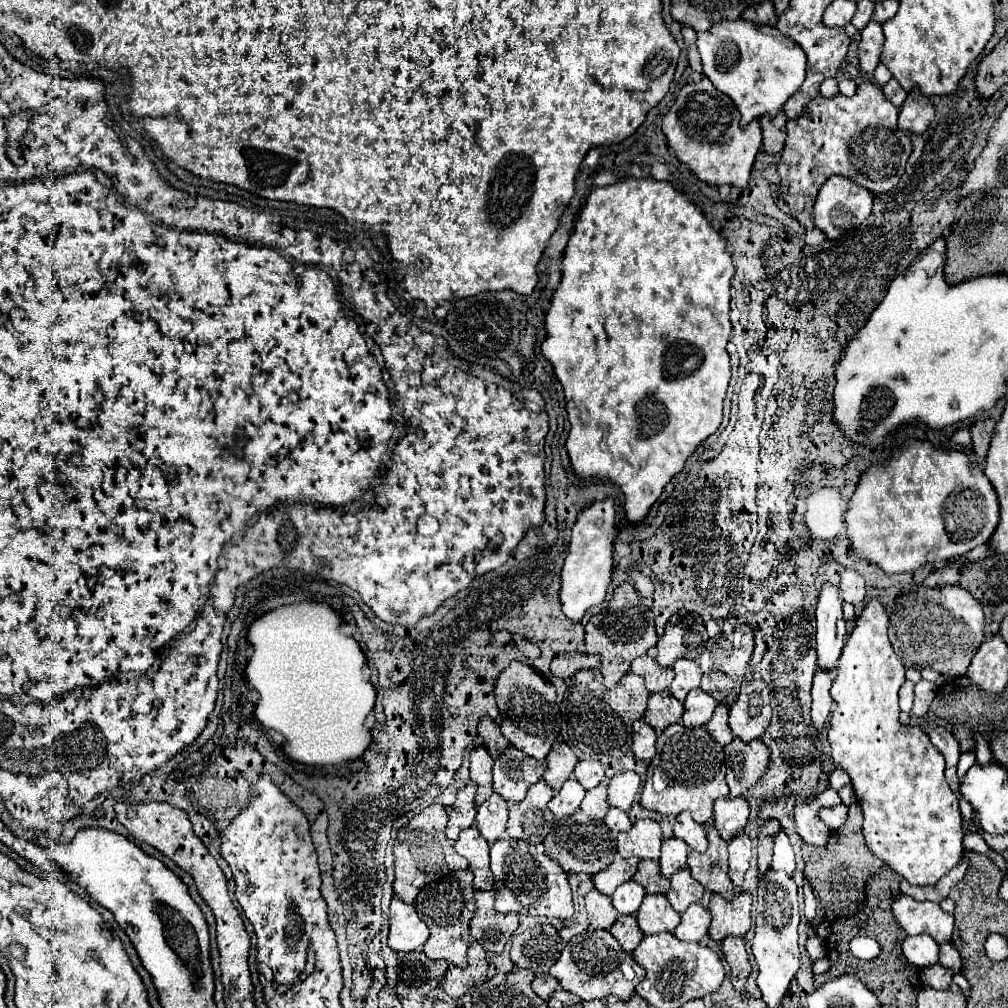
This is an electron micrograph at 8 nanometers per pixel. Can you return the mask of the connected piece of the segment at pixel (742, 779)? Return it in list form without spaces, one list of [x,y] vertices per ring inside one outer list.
[[[733,739],[729,745],[725,745],[725,765],[727,765],[729,797],[745,795],[767,771],[769,749],[759,739],[749,743]]]

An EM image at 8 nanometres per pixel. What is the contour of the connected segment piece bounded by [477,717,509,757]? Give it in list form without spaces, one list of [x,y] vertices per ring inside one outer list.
[[[483,717],[483,719],[479,721],[479,727],[477,727],[477,729],[479,729],[479,735],[483,737],[485,749],[487,749],[493,757],[497,757],[499,753],[503,753],[503,751],[507,749],[509,741],[503,739],[503,735],[501,735],[501,731],[499,731],[499,725],[497,725],[493,719]]]

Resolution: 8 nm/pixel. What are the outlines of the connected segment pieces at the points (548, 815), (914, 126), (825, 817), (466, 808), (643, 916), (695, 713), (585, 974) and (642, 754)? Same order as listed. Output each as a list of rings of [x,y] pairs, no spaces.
[[[541,781],[537,787],[529,789],[529,795],[521,803],[511,803],[507,821],[509,837],[527,843],[543,843],[555,823],[553,813],[547,809],[551,797],[553,789]]]
[[[915,87],[907,95],[903,107],[899,109],[899,125],[897,127],[901,127],[903,131],[921,135],[929,127],[933,115],[935,115],[935,109],[933,109],[929,97],[921,95],[921,91]]]
[[[841,803],[841,805],[837,805],[837,807],[821,809],[819,817],[821,817],[821,821],[823,821],[831,831],[835,831],[835,829],[839,829],[839,827],[845,823],[845,819],[847,819],[847,805]]]
[[[473,785],[463,787],[457,793],[457,799],[449,809],[447,837],[453,841],[459,837],[461,829],[467,829],[475,823],[475,791],[477,791],[477,787],[473,787]]]
[[[647,895],[637,911],[639,929],[645,935],[673,931],[679,925],[681,915],[671,907],[665,895]]]
[[[693,689],[689,691],[685,699],[685,715],[683,715],[683,725],[685,727],[703,727],[713,711],[717,707],[717,701],[707,695],[703,689]]]
[[[587,929],[569,939],[563,947],[561,957],[551,967],[551,975],[561,983],[565,991],[579,995],[581,999],[603,999],[607,995],[617,995],[621,1001],[627,1001],[635,987],[645,979],[645,969],[635,963],[633,955],[625,953],[619,941],[609,931]]]
[[[637,719],[633,723],[633,753],[635,753],[635,757],[649,763],[655,755],[655,741],[657,741],[655,731],[645,721]]]

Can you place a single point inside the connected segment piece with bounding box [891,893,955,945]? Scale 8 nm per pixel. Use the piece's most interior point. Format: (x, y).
(915, 917)

